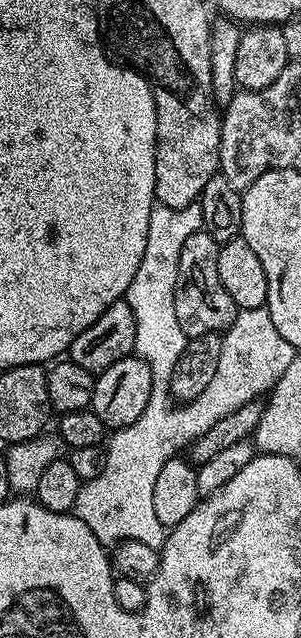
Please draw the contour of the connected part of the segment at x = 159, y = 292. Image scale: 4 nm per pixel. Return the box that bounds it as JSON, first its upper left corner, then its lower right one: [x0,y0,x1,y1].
[125,202,202,386]

